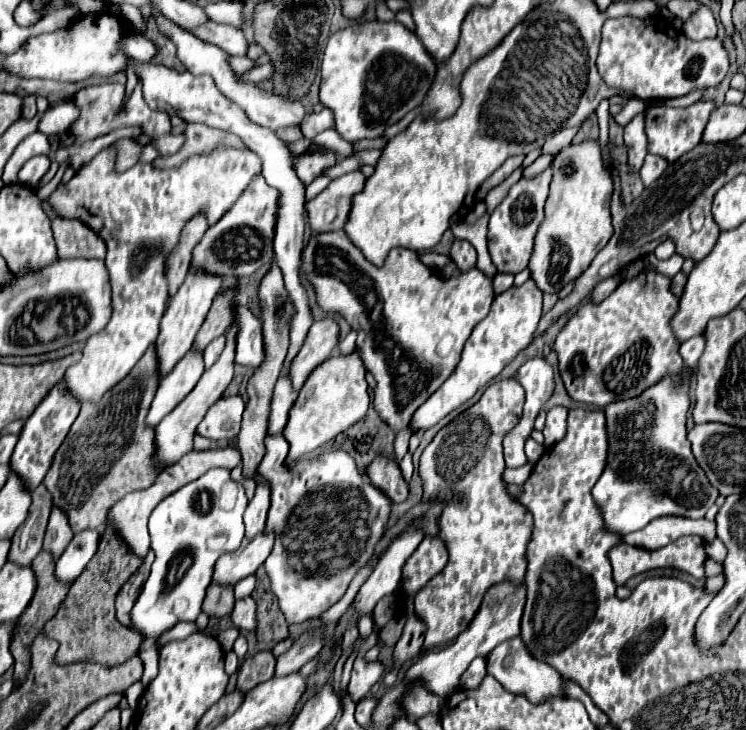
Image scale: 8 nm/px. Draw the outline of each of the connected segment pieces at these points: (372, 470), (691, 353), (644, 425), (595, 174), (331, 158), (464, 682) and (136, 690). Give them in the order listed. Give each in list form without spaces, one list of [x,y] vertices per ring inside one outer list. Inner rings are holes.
[[[375,457],[375,461],[369,465],[367,475],[381,493],[385,493],[391,503],[403,503],[409,495],[409,487],[401,475],[399,465],[395,465],[395,459],[387,457]]]
[[[704,335],[691,338],[681,343],[679,353],[682,356],[685,366],[692,369],[697,368],[699,357],[701,357],[705,348],[705,337]]]
[[[669,375],[669,379],[663,379],[661,383],[649,387],[645,395],[605,407],[609,431],[609,459],[601,479],[593,487],[593,497],[603,511],[605,525],[619,535],[639,531],[649,521],[663,515],[701,519],[719,497],[719,491],[709,483],[691,453],[685,429],[687,411],[691,405],[687,397],[689,377],[685,377],[683,383],[677,385],[679,379],[681,375]],[[665,475],[701,475],[697,478],[701,484],[701,505],[695,503],[695,495],[683,495],[681,489],[669,491],[667,495]],[[655,477],[659,477],[659,481],[653,481]]]
[[[597,141],[565,147],[553,161],[553,183],[545,205],[545,219],[537,231],[533,259],[529,263],[531,279],[543,293],[557,293],[563,285],[575,281],[607,245],[613,235],[609,201],[613,193],[611,171],[603,167]]]
[[[315,147],[313,151],[293,155],[293,171],[297,173],[297,177],[305,187],[335,163],[337,163],[337,155],[333,149],[327,147]]]
[[[475,659],[467,673],[461,677],[461,687],[465,689],[475,689],[481,685],[483,677],[487,675],[487,661],[485,659]]]
[[[133,683],[127,691],[125,691],[125,697],[127,697],[127,703],[129,703],[129,707],[131,709],[137,709],[137,699],[143,695],[143,687],[141,687],[141,683]]]

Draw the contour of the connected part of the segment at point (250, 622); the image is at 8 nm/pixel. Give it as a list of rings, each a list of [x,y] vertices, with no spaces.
[[[251,595],[245,597],[245,599],[235,599],[235,607],[233,607],[233,613],[231,613],[233,625],[237,629],[253,631],[255,629],[255,611],[257,611],[257,603]]]

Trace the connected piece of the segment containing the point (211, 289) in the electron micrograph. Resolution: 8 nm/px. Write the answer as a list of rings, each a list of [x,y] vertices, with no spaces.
[[[189,271],[181,289],[177,291],[177,295],[171,297],[167,311],[163,315],[163,321],[161,321],[161,333],[159,333],[157,343],[155,343],[161,377],[165,377],[175,367],[175,363],[181,359],[181,355],[185,355],[185,351],[193,345],[193,339],[195,339],[199,327],[203,325],[215,295],[219,293],[221,283],[223,283],[223,277],[219,277],[219,275],[211,275],[205,271]]]

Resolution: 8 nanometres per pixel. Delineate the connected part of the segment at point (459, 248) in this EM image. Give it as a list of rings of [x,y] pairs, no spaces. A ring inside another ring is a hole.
[[[457,239],[457,241],[453,243],[453,247],[451,247],[451,261],[457,265],[457,269],[459,269],[461,273],[467,273],[469,269],[475,267],[475,263],[477,263],[477,253],[475,253],[475,249],[473,249],[471,243]]]

